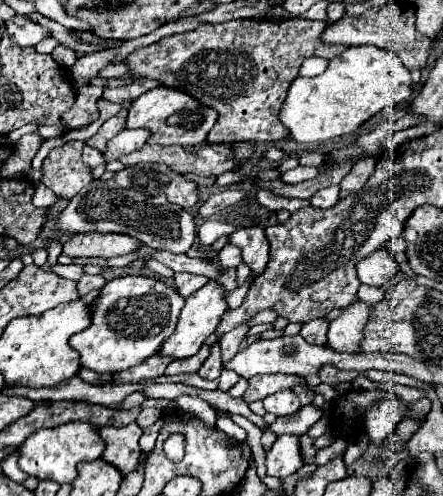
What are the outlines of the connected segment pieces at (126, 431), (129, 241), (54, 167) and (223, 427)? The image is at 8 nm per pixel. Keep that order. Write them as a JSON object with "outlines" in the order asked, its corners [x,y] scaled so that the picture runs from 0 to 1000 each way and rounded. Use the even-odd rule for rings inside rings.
{"outlines":[[[[309,855],[255,863],[255,859],[233,859],[223,863],[228,883],[237,887],[237,911],[228,915],[233,927],[255,935],[278,960],[300,952],[314,935],[314,879],[323,875]]],[[[196,468],[196,472],[169,472],[160,484],[151,484],[142,496],[142,512],[160,520],[174,520],[174,516],[255,520],[255,516],[305,508],[314,500],[318,500],[318,488],[287,472]]],[[[151,286],[111,306],[97,327],[93,367],[115,379],[133,399],[165,399],[187,375],[210,367],[205,339],[183,323],[187,286]]],[[[485,823],[485,831],[490,831],[490,851],[485,851],[485,859],[490,859],[499,871],[508,871],[508,875],[517,875],[517,879],[526,879],[526,883],[535,883],[540,891],[553,891],[553,867],[549,867],[549,863],[540,863],[521,843],[503,839],[490,823]]]]}

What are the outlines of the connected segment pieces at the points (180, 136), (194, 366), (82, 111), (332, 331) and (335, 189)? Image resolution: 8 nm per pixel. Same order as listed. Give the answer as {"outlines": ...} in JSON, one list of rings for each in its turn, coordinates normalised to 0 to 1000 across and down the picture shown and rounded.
{"outlines":[[[[354,173],[323,194],[314,194],[305,206],[296,206],[291,234],[287,234],[287,258],[332,258],[345,262],[345,274],[336,278],[336,290],[404,290],[413,298],[440,298],[454,294],[467,282],[472,262],[485,254],[494,230],[490,222],[458,214],[445,206],[436,194],[377,177],[377,173]]],[[[463,694],[440,718],[431,718],[431,722],[409,722],[409,726],[391,726],[391,730],[377,738],[372,754],[377,754],[377,758],[395,758],[395,754],[440,754],[440,750],[449,746],[449,738],[467,726],[472,710],[476,710],[476,698]]],[[[210,169],[187,173],[187,181],[178,181],[169,210],[147,222],[138,230],[138,246],[151,250],[156,262],[187,262],[196,258],[196,250],[210,250],[214,242],[223,242],[223,218],[219,218],[219,202],[228,198],[233,177],[219,177]]],[[[801,605],[788,613],[756,645],[743,653],[738,669],[738,694],[756,710],[783,710],[783,714],[806,714],[815,710],[810,694],[819,685],[819,661],[833,645],[837,613]]],[[[743,375],[743,379],[729,379],[720,387],[711,387],[698,407],[707,419],[743,419],[743,415],[756,415],[765,403],[765,375]]]]}

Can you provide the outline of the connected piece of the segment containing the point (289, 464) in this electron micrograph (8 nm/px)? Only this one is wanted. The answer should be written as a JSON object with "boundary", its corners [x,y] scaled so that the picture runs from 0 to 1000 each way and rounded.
{"boundary":[[[639,875],[625,883],[616,903],[603,911],[603,956],[621,964],[643,964],[666,956],[684,940],[675,883]]]}

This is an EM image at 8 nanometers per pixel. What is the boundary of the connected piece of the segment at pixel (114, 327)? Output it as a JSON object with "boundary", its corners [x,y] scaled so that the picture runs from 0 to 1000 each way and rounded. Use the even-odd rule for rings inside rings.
{"boundary":[[[314,552],[314,556],[273,556],[260,565],[246,565],[228,581],[228,593],[210,613],[205,657],[192,661],[187,669],[165,673],[156,681],[156,698],[178,710],[187,742],[205,742],[214,750],[273,750],[273,746],[300,742],[314,730],[323,730],[336,718],[359,710],[368,690],[391,673],[413,613],[418,613],[418,601],[391,577],[381,577],[363,565],[336,560],[336,556]]]}

